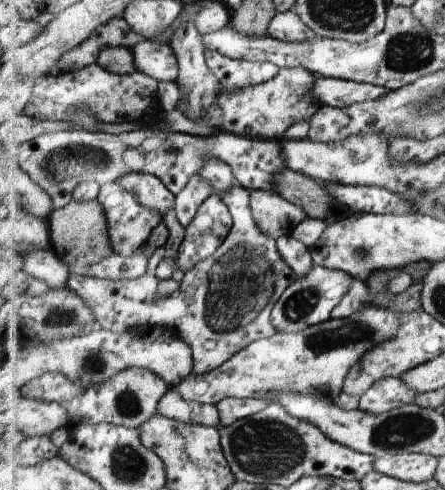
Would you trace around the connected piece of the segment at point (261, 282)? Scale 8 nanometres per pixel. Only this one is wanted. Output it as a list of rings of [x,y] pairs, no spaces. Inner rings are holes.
[[[240,182],[218,194],[233,215],[233,226],[226,241],[208,259],[194,269],[182,272],[174,269],[171,279],[181,281],[180,289],[167,299],[156,302],[156,289],[160,281],[156,275],[143,275],[138,279],[103,280],[82,274],[70,274],[67,287],[75,291],[93,309],[100,327],[116,333],[134,333],[142,330],[154,333],[156,328],[172,330],[191,345],[195,366],[193,374],[208,374],[255,341],[278,333],[272,312],[280,297],[296,281],[297,273],[280,255],[276,239],[265,234],[258,225],[251,206],[251,190]]]

